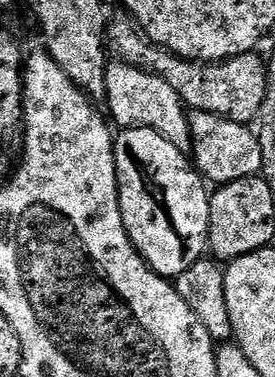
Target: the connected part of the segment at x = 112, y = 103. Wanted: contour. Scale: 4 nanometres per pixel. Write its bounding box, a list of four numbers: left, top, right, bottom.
[105,62,192,149]

